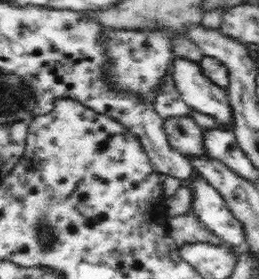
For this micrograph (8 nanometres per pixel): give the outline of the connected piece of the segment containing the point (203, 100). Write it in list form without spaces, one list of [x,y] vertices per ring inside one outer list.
[[[175,57],[170,78],[180,97],[191,108],[212,115],[219,121],[233,123],[225,89],[202,73],[200,63],[186,57]]]

